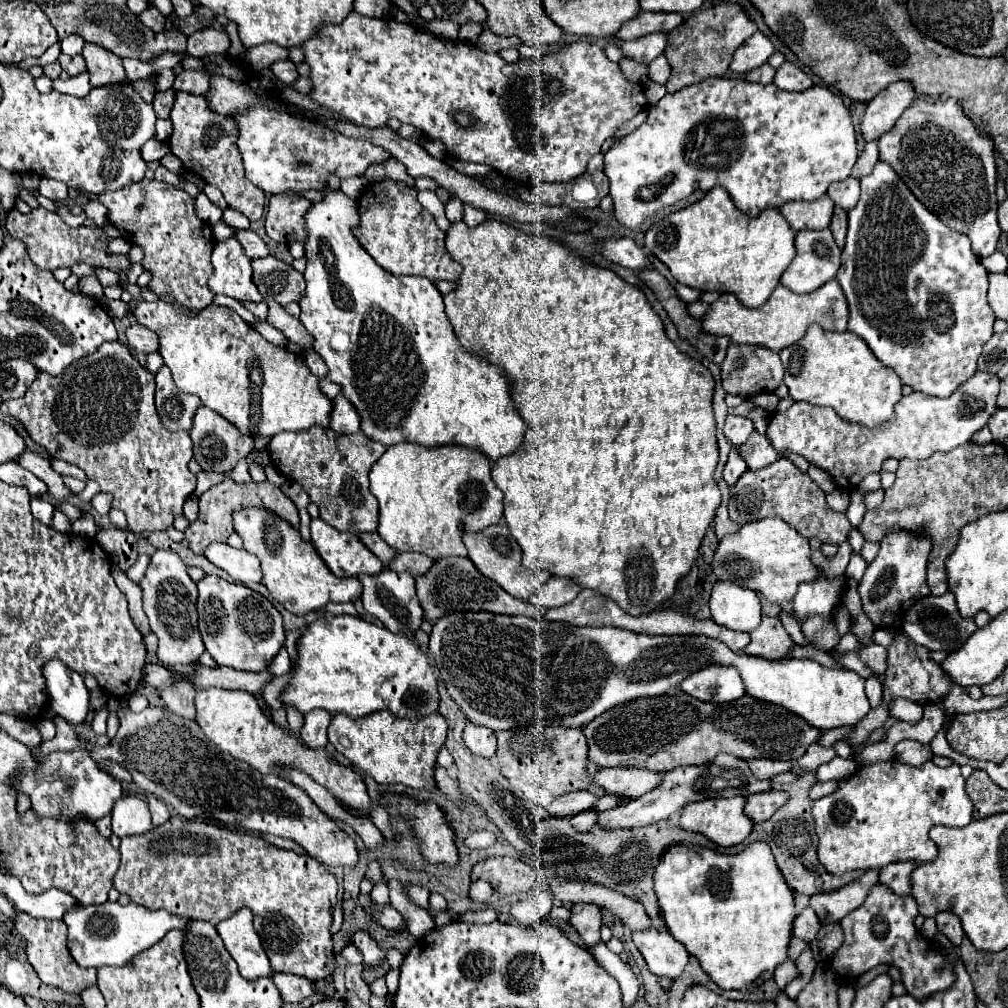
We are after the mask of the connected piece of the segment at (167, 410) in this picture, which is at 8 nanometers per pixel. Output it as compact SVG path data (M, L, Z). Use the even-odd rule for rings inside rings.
M166 367L156 373L156 409L162 425L168 431L190 431L198 407L198 397L174 389L170 371Z

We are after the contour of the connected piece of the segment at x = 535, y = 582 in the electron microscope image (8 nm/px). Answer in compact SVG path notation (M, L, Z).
M498 523L494 527L486 527L478 533L468 533L462 537L466 549L468 549L468 559L474 563L474 567L488 579L496 581L506 593L510 593L516 599L528 601L534 593L534 589L538 589L538 585L542 585L546 579L550 579L550 573L534 573L530 569L522 569L520 563L520 549L518 543L510 537L510 531L506 529L504 523Z

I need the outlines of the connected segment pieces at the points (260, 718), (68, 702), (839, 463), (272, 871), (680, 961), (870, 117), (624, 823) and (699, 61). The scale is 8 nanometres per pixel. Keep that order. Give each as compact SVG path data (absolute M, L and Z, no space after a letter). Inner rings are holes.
M202 689L196 693L196 723L202 727L202 733L214 741L224 753L230 753L232 757L250 763L254 769L262 773L276 773L276 763L280 765L292 765L306 775L310 775L314 781L324 785L336 799L340 799L346 805L352 805L358 811L370 811L374 805L370 803L370 797L366 793L366 785L362 775L354 767L344 767L336 763L326 749L308 749L298 743L296 737L290 737L284 729L274 725L264 711L260 709L254 695L246 691L232 691L232 689Z
M50 659L42 665L42 675L46 681L46 695L50 707L72 725L80 725L88 713L88 689L82 675L62 665L58 659Z
M976 373L970 381L962 383L948 399L936 399L932 395L924 395L918 391L912 391L910 395L904 395L898 405L896 405L896 415L892 421L886 421L882 425L876 425L872 429L866 429L864 425L854 425L848 421L842 421L834 409L826 407L816 407L810 403L794 403L786 413L774 413L768 421L768 431L766 437L770 439L772 447L776 449L778 455L784 453L798 453L802 455L808 463L816 465L818 469L826 471L832 475L836 485L840 489L854 489L868 473L878 473L884 459L924 459L930 457L932 453L948 453L954 447L960 447L970 441L970 437L980 431L982 427L988 425L988 419L998 411L996 407L996 397L998 397L998 387L1000 379L992 373Z
M178 815L148 833L124 837L120 843L120 855L122 863L114 875L114 889L126 893L136 905L144 905L146 909L166 909L182 917L210 921L212 925L218 925L242 907L248 907L274 971L300 975L310 981L332 975L334 953L328 927L332 923L338 885L326 865L316 859L278 849L254 833L230 831L220 825L190 821Z
M648 927L642 931L632 931L632 941L646 959L648 969L658 977L674 979L684 971L688 963L686 947L676 941L666 929L658 931L654 927Z
M892 83L882 93L878 93L866 107L866 113L862 117L862 137L864 141L880 139L884 133L888 133L894 123L900 119L906 107L914 101L914 87L910 83Z
M720 753L714 761L706 765L682 765L668 771L664 777L664 783L658 789L630 801L628 805L620 805L620 807L600 812L598 823L610 829L646 827L646 825L654 825L662 819L672 817L674 813L682 811L692 801L704 801L714 797L748 797L752 793L768 791L770 785L772 781L760 781L752 775L748 761L728 753Z
M722 3L710 9L700 9L698 13L692 13L684 21L684 31L688 31L686 41L680 43L678 47L668 45L664 53L672 67L672 75L666 83L670 93L690 83L704 81L708 77L722 77L728 71L728 65L738 45L742 45L742 41L752 37L758 29L756 29L756 23L752 23L752 19L742 11L742 7L734 3Z

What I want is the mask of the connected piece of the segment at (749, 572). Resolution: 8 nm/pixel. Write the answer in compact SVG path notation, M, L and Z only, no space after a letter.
M768 517L758 523L742 525L738 533L726 535L716 549L712 569L718 581L734 581L740 587L762 593L766 599L788 605L798 585L818 579L820 571L810 559L810 543L780 517Z

